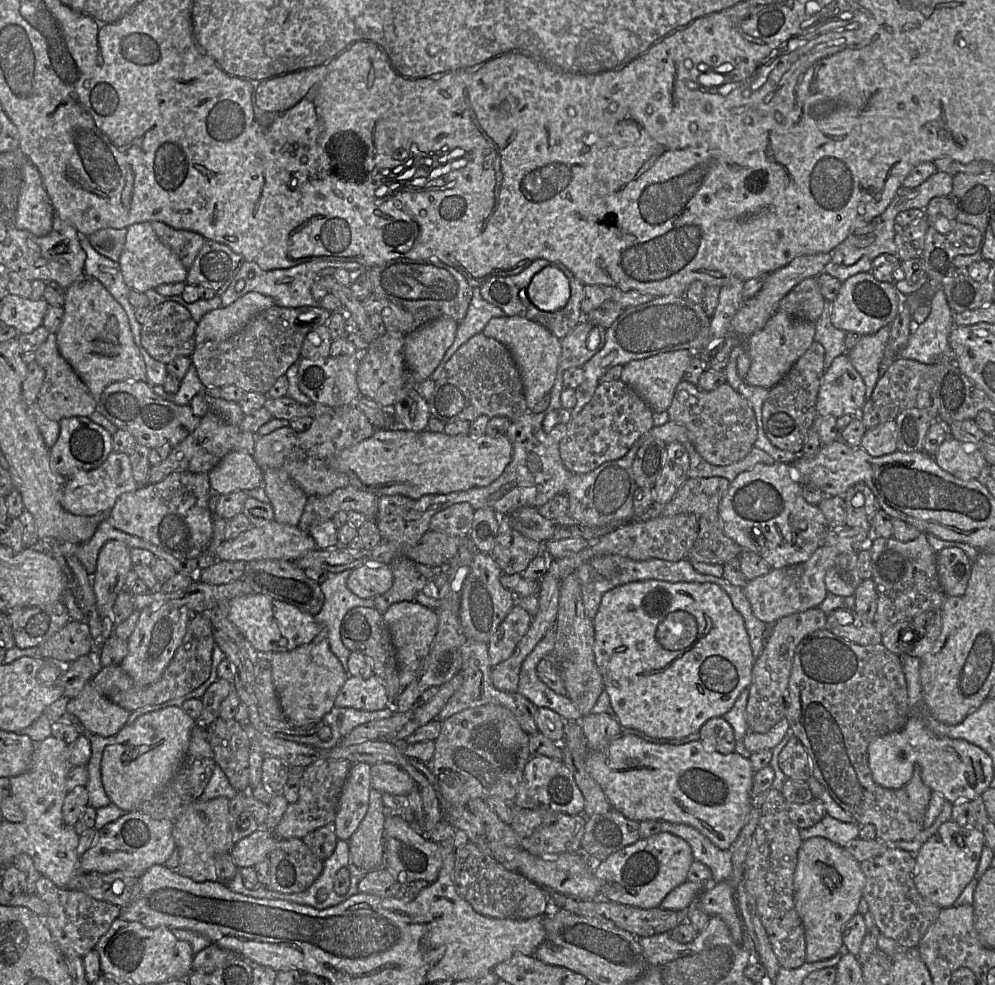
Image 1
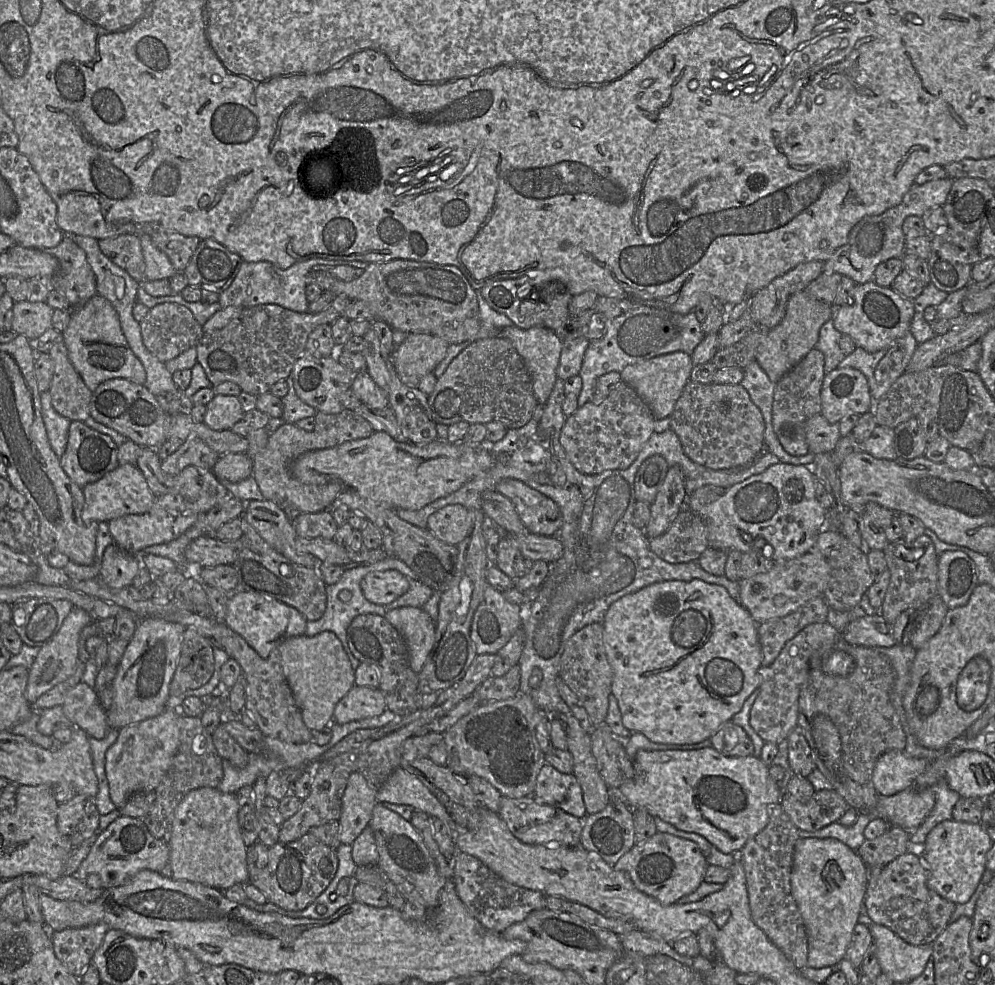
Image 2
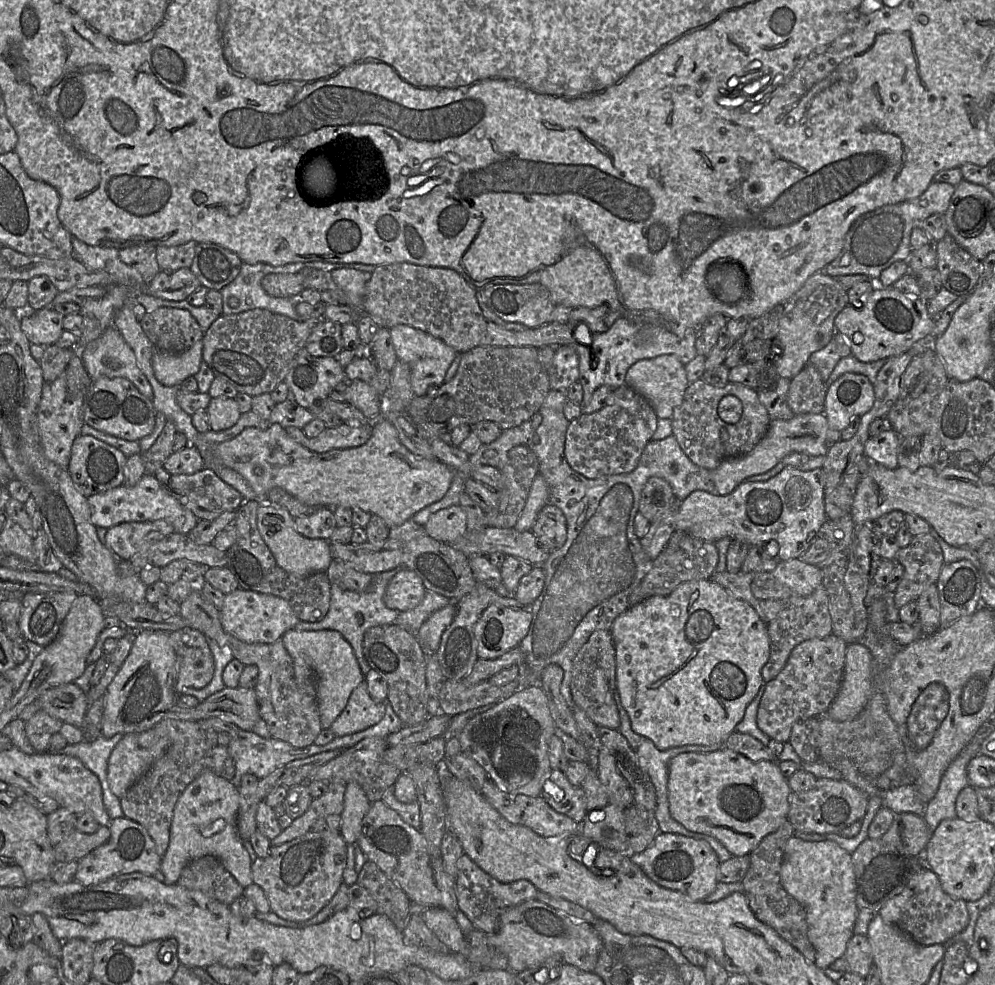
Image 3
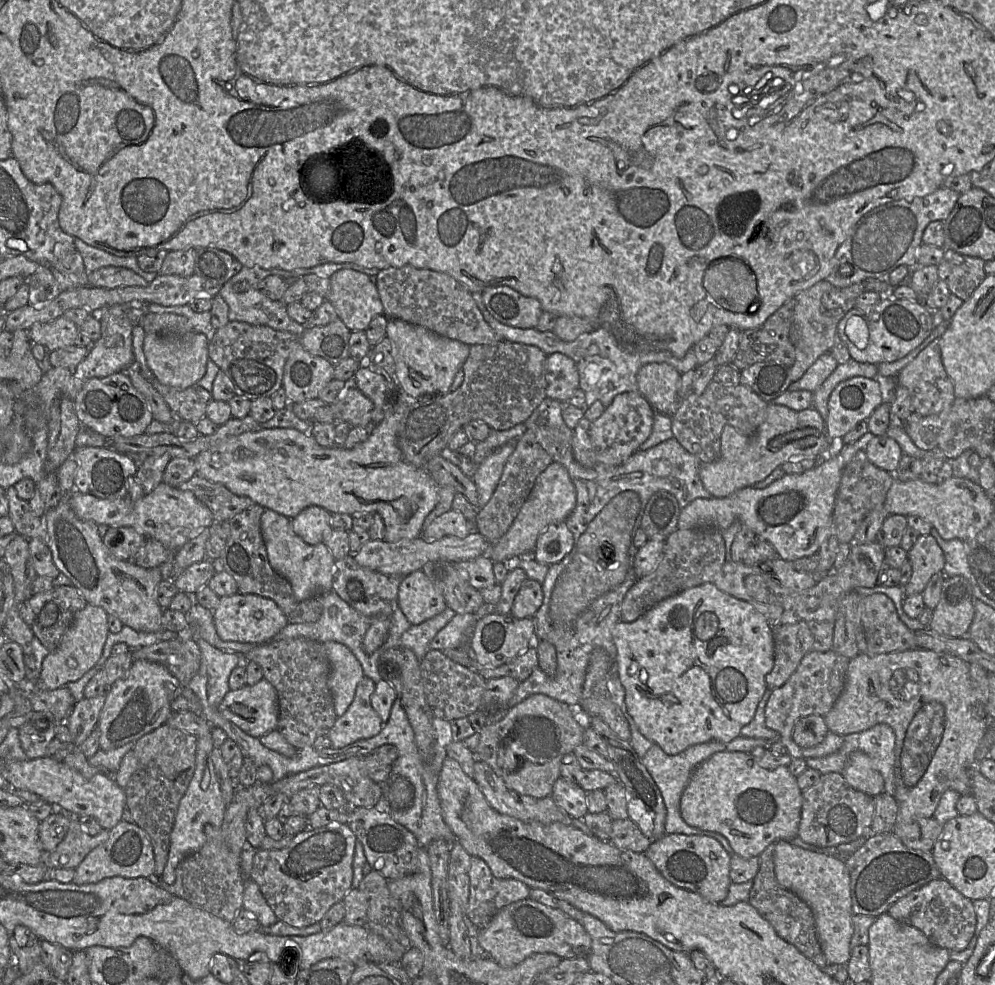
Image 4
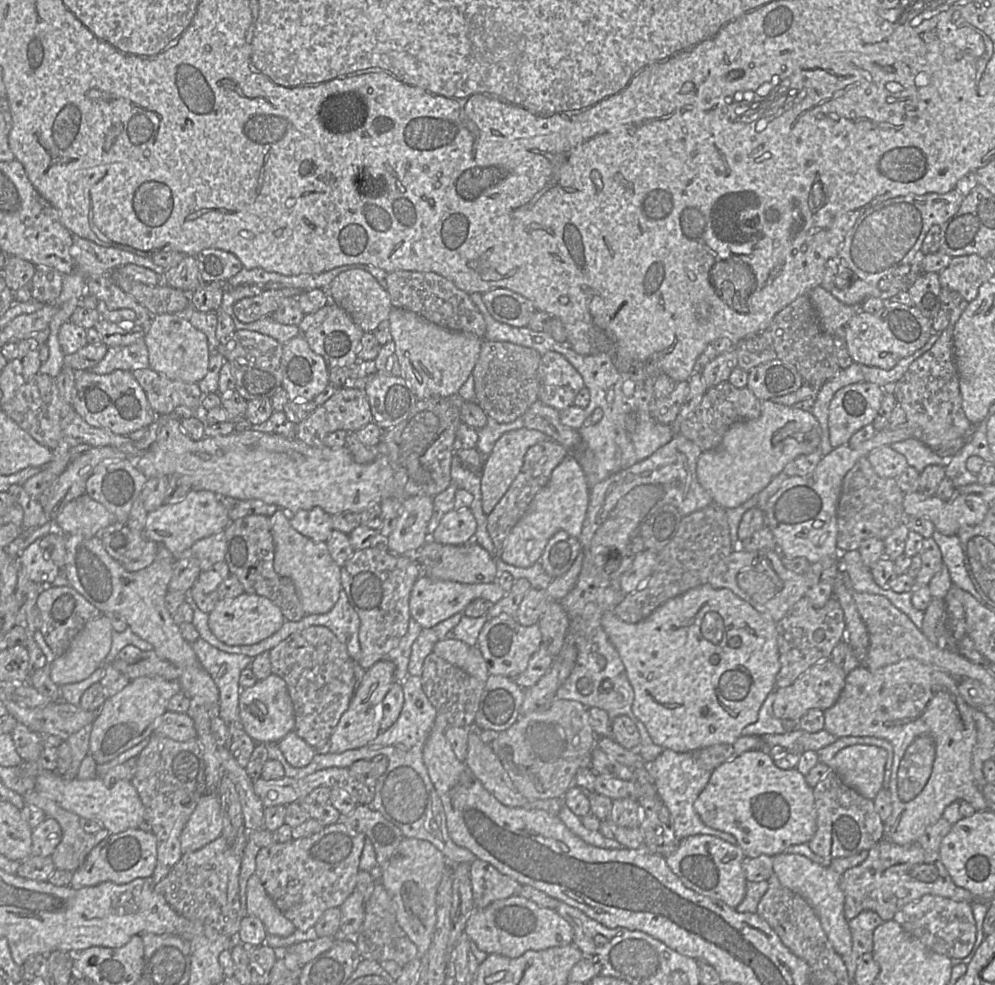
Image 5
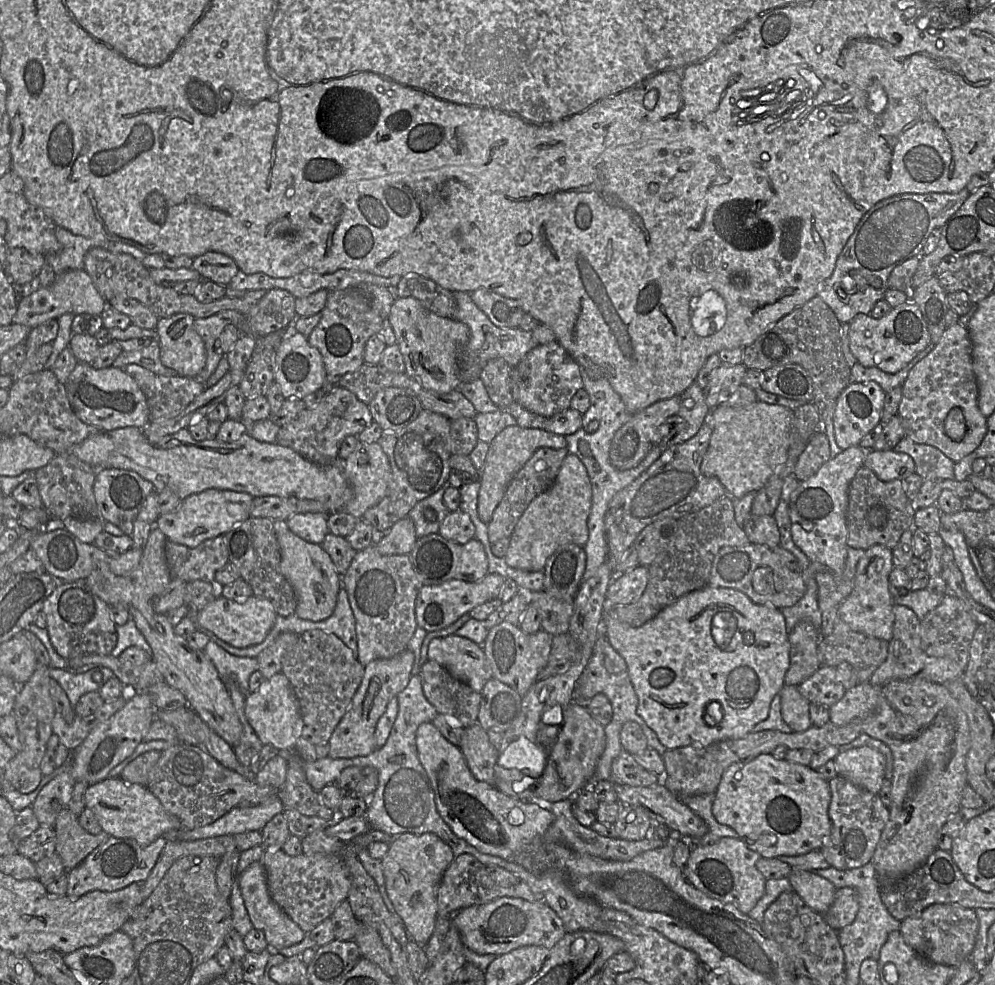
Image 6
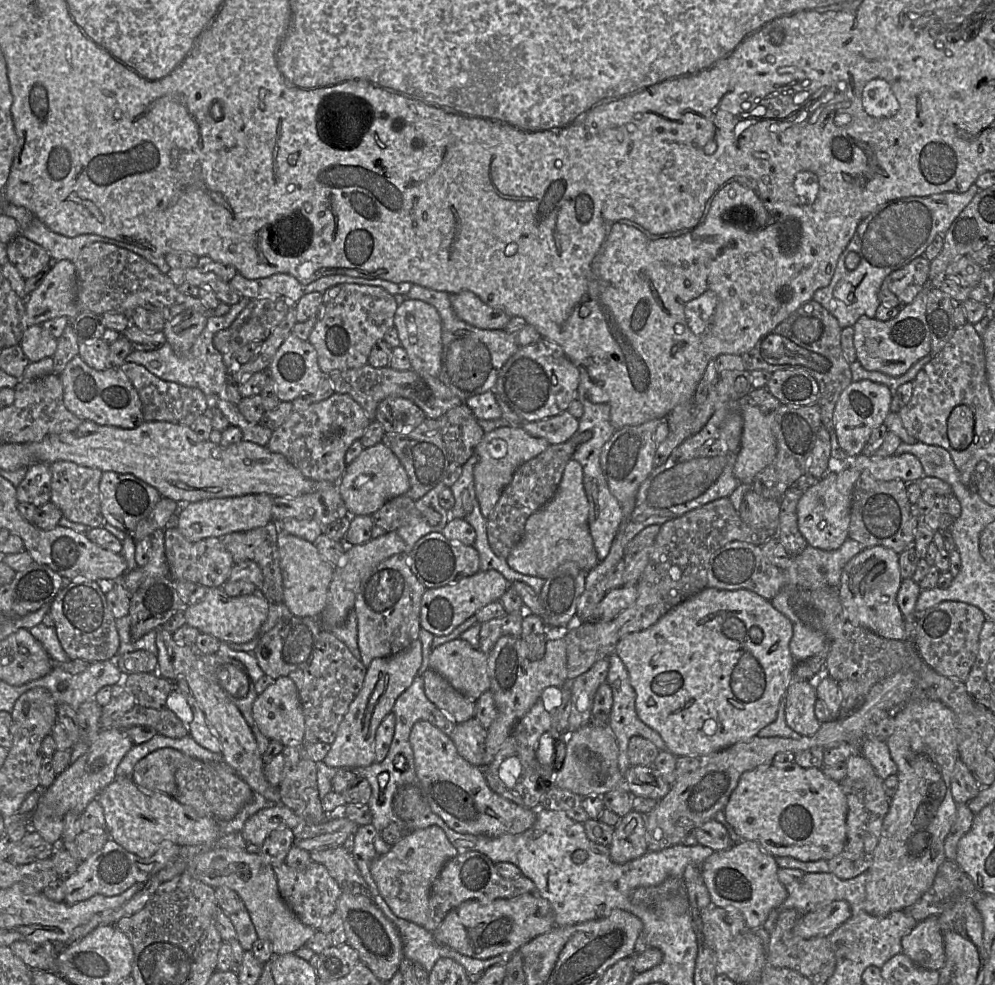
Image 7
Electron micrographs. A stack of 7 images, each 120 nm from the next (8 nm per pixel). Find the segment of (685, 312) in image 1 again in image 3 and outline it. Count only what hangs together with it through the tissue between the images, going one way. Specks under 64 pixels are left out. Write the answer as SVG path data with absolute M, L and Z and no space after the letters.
M618 318L607 331L592 335L590 344L570 344L579 357L579 382L584 392L582 406L590 402L594 391L602 385L613 389L625 385L627 370L639 360L669 354L686 365L697 356L695 342L698 329L687 330L683 336L678 336L663 325L639 321Z

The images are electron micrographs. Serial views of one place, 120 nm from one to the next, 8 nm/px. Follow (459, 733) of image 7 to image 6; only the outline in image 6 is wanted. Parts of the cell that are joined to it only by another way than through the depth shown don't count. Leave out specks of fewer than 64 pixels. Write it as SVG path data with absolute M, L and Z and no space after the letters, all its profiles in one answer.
M478 723L464 728L458 747L474 777L479 781L493 785L498 749L490 743L487 731Z

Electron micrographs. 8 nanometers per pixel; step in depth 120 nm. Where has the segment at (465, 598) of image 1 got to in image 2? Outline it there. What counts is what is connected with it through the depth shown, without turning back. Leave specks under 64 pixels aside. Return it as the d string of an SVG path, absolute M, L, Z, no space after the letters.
M488 584L470 630L477 655L496 654L522 625L520 605L507 601L501 591Z

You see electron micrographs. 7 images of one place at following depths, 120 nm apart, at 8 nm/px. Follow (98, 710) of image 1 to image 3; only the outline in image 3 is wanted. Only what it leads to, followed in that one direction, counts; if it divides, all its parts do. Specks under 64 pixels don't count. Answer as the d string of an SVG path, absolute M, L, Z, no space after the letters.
M74 683L46 690L39 696L41 710L63 722L83 728L88 710L87 694Z

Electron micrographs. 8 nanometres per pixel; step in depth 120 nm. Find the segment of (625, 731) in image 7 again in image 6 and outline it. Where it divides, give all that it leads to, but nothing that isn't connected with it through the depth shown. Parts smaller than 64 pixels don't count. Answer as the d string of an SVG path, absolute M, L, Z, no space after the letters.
M599 635L597 637L593 647L592 655L585 669L583 670L582 674L576 681L575 688L574 688L574 702L577 702L577 703L589 702L598 693L603 693L605 696L607 696L607 698L609 699L611 703L613 713L612 713L612 718L610 722L604 728L605 736L606 736L606 747L602 756L600 757L598 761L595 774L592 778L592 781L589 783L589 786L591 785L592 782L596 780L611 780L612 762L616 757L618 757L622 753L622 749L623 749L621 745L621 741L620 741L620 732L624 723L628 721L634 721L640 726L641 730L646 736L648 748L656 750L662 756L667 751L667 748L659 741L655 732L652 729L650 729L645 723L645 721L637 714L638 699L628 675L627 664L625 660L623 659L623 657L621 657L617 653L617 651L611 646L611 644L609 643L605 635Z

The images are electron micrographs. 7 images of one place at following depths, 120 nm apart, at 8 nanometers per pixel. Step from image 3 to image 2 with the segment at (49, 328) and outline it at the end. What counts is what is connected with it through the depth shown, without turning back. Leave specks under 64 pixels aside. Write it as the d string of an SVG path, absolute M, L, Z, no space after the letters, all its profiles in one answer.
M16 302L12 312L12 331L24 335L28 340L35 339L52 328L54 309L46 302Z

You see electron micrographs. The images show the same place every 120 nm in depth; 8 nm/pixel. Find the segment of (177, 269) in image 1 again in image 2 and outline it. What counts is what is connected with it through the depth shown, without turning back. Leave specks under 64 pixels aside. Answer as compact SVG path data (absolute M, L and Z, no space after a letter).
M149 234L140 235L139 240L145 262L146 281L169 279L177 273L168 256L153 244Z

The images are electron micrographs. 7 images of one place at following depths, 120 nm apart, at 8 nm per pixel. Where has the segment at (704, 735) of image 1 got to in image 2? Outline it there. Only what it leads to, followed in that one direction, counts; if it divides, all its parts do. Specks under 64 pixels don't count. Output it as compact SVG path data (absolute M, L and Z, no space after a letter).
M732 721L722 724L709 740L712 747L724 756L752 756L754 752L747 733Z

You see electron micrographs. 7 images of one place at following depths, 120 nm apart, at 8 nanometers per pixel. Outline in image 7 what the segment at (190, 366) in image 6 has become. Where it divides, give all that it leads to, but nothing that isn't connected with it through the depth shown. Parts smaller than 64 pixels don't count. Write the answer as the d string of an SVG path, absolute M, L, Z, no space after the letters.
M186 310L166 321L163 333L177 355L185 355L196 337L203 331L209 314Z

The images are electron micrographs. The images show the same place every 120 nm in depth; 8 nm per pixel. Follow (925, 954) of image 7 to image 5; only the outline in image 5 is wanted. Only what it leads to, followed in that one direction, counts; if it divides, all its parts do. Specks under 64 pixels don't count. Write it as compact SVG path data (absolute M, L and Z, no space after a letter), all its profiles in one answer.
M925 894L897 911L894 920L904 930L918 938L928 949L949 958L968 956L976 940L976 922L972 905L967 902Z

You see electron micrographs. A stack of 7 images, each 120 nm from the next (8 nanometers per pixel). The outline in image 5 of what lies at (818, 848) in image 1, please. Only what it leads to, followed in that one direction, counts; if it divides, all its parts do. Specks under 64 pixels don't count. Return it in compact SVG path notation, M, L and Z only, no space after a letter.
M780 853L772 856L773 872L779 882L804 898L817 914L821 926L835 951L848 956L852 948L852 936L844 915L844 894L840 888L841 875L829 867L821 866L799 854Z

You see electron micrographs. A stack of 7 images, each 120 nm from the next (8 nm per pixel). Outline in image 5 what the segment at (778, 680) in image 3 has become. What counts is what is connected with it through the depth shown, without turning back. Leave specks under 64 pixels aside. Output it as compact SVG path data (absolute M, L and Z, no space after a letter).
M830 658L810 666L791 685L775 688L773 714L780 720L798 721L810 709L822 711L835 704L845 685L846 673Z

